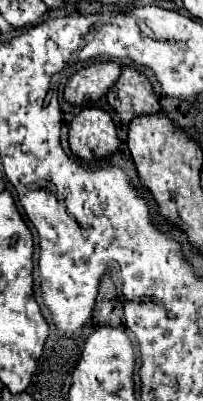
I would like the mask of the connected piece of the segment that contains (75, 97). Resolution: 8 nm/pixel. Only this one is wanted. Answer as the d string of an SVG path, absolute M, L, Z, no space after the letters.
M92 62L78 70L64 88L64 100L74 106L98 102L120 78L118 62Z

